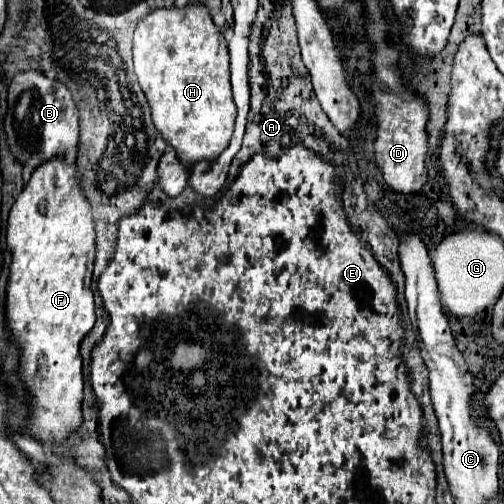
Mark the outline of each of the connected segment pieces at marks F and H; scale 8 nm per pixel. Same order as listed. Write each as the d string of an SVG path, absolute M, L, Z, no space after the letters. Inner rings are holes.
M58 157L58 159L50 159L50 163L42 163L36 171L32 171L28 183L24 185L22 193L18 195L16 203L10 209L10 217L8 217L8 229L6 229L6 243L8 247L12 247L12 265L10 265L10 275L8 275L8 291L6 291L6 323L12 331L12 335L16 337L20 349L22 349L22 379L30 391L30 419L24 427L24 433L30 435L36 441L50 441L54 445L62 443L66 439L66 435L70 435L74 429L78 429L78 425L82 423L82 357L78 353L80 349L80 341L82 337L94 327L96 315L94 315L94 295L90 291L90 283L92 283L92 269L94 269L94 259L96 259L96 231L94 231L94 217L90 211L90 203L82 193L82 185L80 185L80 173L78 173L78 165L76 161L66 161L66 157Z
M204 5L186 7L158 7L150 15L142 17L134 31L134 73L150 103L152 119L162 137L178 151L178 159L186 165L194 165L200 159L214 159L232 139L232 127L236 119L236 107L232 101L228 49L222 31L214 25Z

